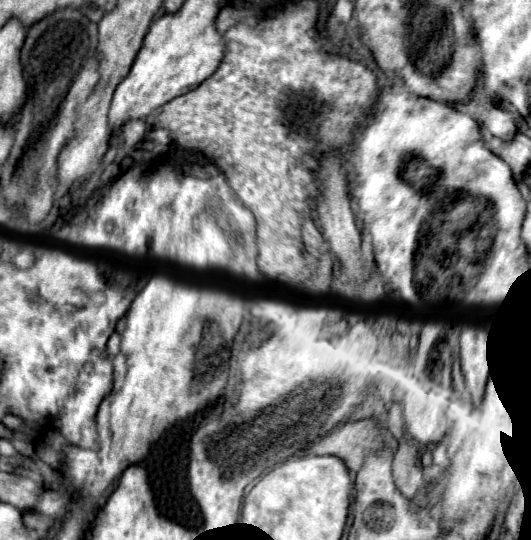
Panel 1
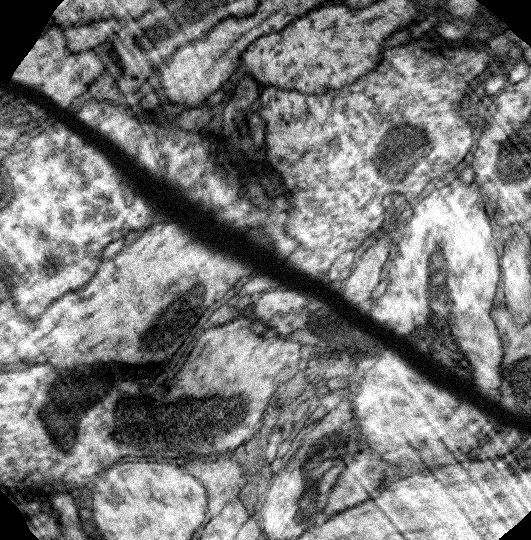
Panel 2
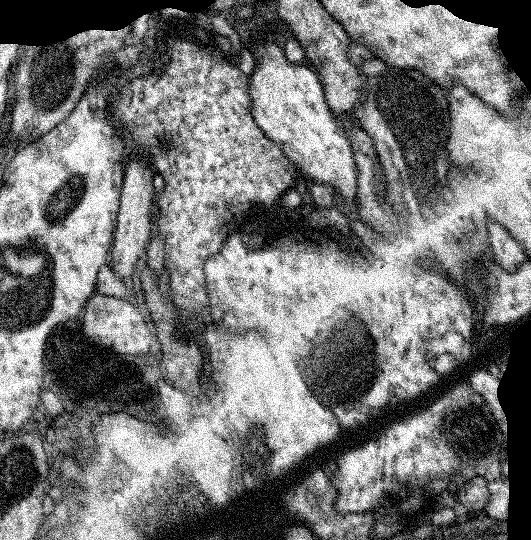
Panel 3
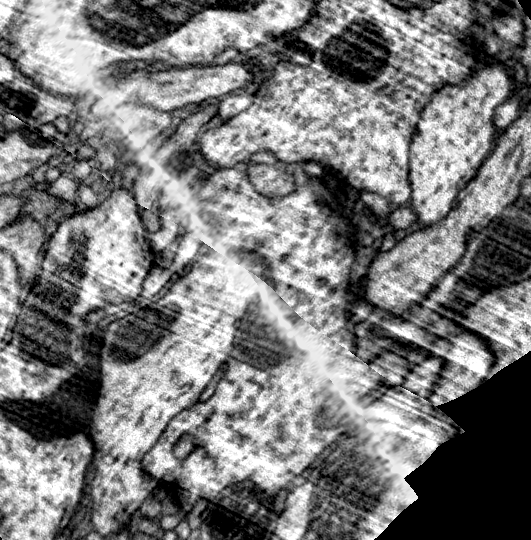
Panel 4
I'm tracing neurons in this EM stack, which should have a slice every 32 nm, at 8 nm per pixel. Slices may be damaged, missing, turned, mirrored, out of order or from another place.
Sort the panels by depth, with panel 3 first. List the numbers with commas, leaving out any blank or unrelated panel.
3, 1, 2, 4

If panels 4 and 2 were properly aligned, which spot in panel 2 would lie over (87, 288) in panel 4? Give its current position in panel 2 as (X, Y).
(195, 394)

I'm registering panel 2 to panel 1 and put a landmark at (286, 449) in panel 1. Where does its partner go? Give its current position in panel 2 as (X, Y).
(175, 452)

